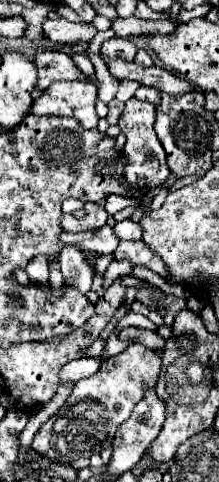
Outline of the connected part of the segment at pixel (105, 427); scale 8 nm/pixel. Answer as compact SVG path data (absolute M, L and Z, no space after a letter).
M133 343L123 353L109 357L105 363L101 363L95 375L75 383L63 409L41 425L31 449L43 457L61 461L63 465L81 457L91 457L93 453L101 453L113 443L117 427L129 419L133 407L143 399L143 383L157 383L159 369L161 357L139 343Z

